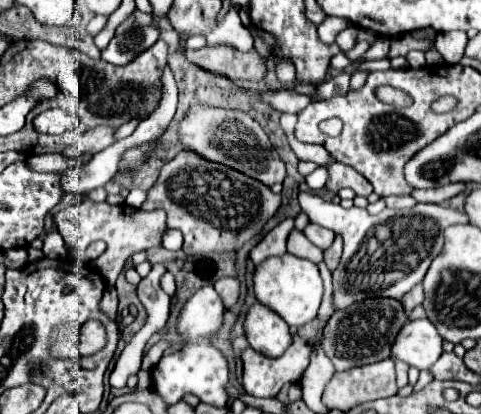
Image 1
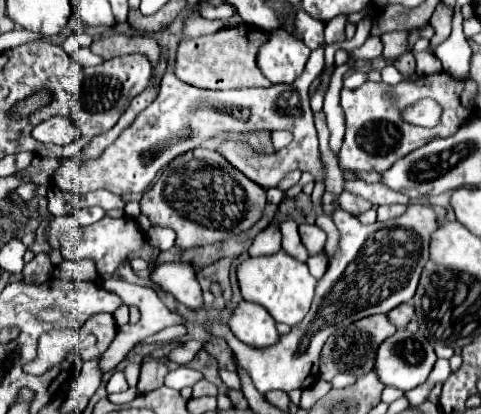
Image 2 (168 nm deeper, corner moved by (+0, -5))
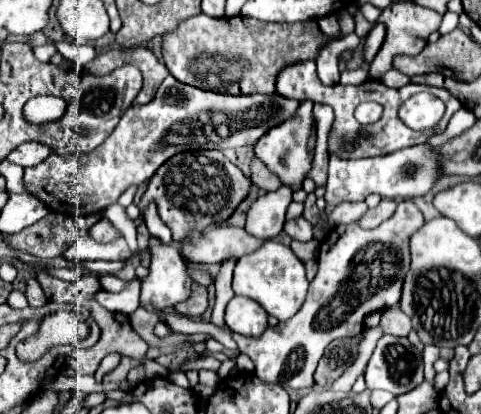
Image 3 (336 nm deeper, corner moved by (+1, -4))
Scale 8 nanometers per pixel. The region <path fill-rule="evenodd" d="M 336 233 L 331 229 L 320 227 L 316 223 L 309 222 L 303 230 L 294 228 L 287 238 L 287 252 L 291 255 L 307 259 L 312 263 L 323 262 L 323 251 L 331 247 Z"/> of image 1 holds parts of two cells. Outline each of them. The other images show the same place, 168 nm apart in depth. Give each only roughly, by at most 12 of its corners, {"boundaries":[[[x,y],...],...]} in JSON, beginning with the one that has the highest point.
{"boundaries":[[[309,222],[302,232],[322,251],[331,247],[336,233]],[[302,230],[288,235],[287,252],[316,264],[323,251],[310,243]]]}

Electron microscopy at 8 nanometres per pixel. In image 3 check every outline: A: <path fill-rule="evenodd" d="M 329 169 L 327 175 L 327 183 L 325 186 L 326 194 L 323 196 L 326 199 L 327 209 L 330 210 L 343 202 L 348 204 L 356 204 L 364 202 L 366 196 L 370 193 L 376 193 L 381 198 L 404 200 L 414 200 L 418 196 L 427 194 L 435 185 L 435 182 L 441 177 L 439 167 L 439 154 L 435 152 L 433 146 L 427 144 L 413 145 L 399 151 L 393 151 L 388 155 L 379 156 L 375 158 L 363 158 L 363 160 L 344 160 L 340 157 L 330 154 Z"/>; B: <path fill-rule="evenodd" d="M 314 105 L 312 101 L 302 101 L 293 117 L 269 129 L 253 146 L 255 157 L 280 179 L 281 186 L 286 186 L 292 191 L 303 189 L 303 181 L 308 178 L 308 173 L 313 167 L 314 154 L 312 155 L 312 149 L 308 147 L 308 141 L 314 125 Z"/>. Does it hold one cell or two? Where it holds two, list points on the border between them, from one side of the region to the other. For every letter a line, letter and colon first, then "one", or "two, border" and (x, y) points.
A: one
B: one

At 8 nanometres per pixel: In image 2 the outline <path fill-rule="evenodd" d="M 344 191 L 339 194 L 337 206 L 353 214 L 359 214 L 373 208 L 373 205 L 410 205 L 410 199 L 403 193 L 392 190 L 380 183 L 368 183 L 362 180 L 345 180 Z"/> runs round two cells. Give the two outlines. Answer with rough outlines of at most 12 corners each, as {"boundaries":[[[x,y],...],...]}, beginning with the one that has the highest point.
{"boundaries":[[[345,180],[344,190],[372,205],[410,205],[403,193],[380,183]],[[344,190],[337,206],[353,214],[373,208],[362,196]]]}

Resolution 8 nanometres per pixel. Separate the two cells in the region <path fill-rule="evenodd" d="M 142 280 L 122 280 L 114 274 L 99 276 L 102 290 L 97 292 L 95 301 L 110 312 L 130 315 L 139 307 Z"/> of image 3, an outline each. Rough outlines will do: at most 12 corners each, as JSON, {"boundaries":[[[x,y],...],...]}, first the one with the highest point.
{"boundaries":[[[114,274],[99,276],[102,290],[119,292],[127,285]],[[142,280],[119,292],[100,290],[95,301],[110,312],[130,315],[139,307]]]}

